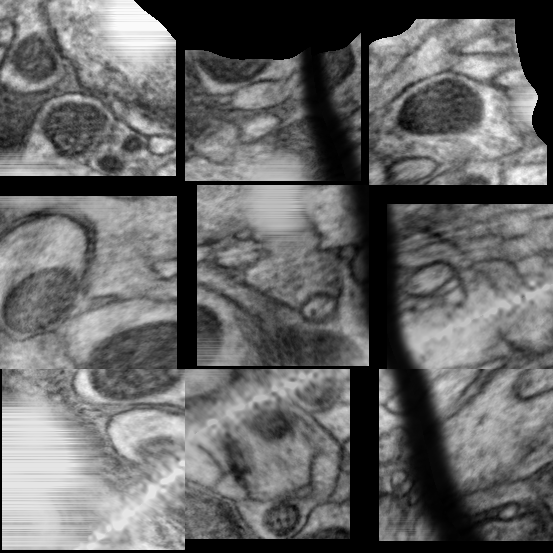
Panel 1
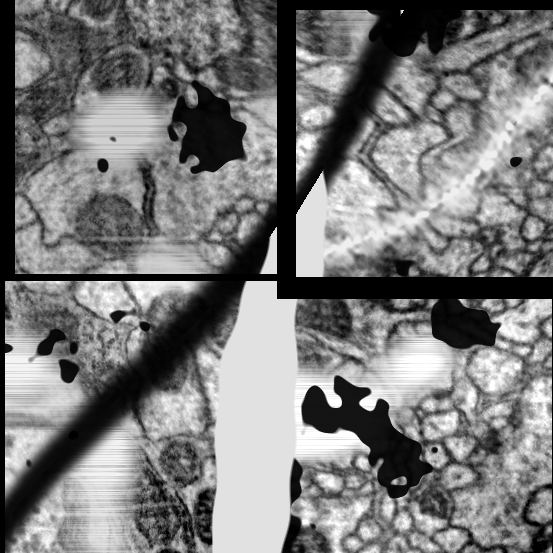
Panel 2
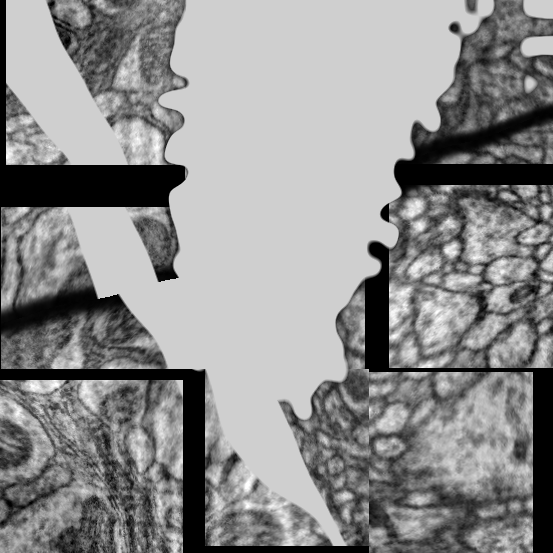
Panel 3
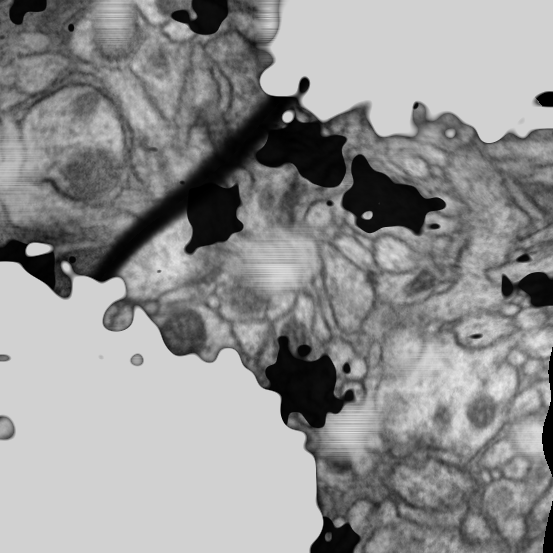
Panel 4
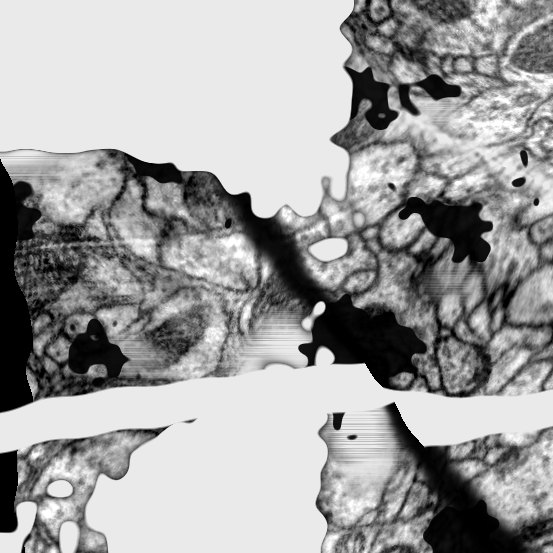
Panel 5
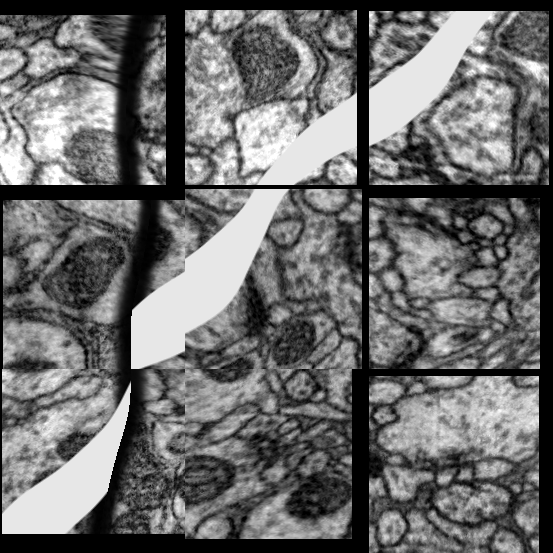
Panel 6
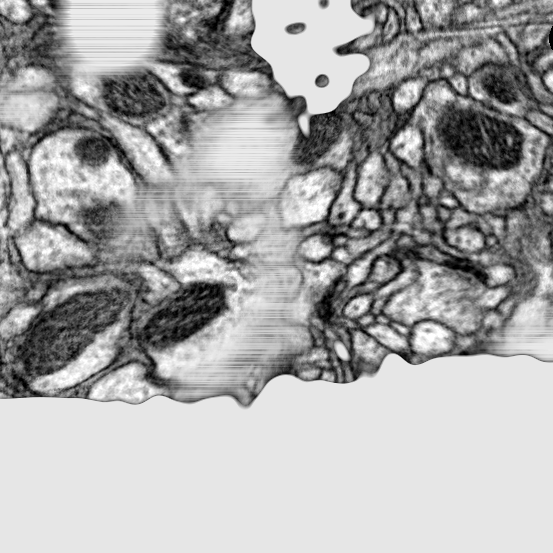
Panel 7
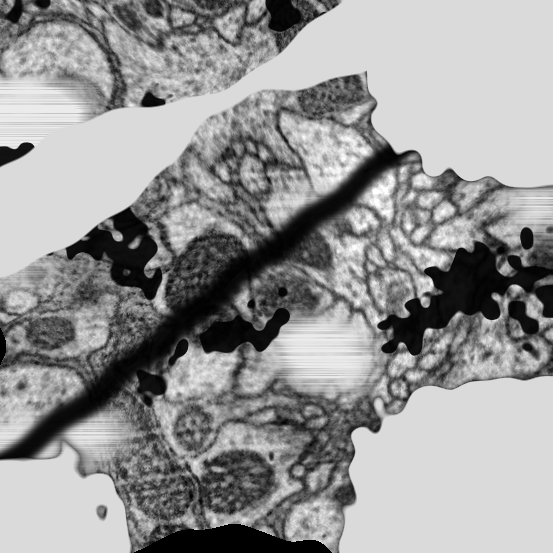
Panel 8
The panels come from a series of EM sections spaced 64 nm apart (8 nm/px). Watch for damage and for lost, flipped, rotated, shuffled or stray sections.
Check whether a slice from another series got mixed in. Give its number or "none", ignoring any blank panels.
none

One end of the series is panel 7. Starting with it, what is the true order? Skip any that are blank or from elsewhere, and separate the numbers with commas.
7, 4, 3, 6, 5, 1, 8, 2

